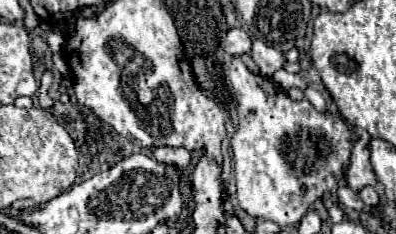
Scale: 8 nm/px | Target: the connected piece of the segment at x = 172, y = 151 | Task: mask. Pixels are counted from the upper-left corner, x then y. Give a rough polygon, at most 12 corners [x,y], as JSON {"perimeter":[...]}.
{"perimeter":[[157,147],[153,157],[179,171],[189,167],[191,155],[179,147]]}

